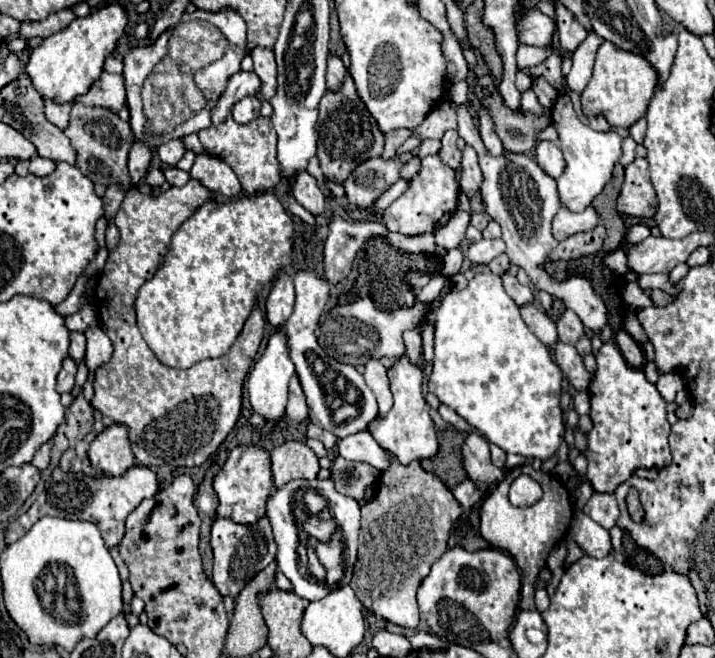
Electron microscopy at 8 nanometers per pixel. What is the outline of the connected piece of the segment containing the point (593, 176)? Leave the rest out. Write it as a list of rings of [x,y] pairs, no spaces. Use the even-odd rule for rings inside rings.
[[[560,94],[554,108],[552,108],[552,126],[558,130],[560,136],[560,150],[566,160],[566,168],[562,176],[558,178],[558,196],[560,202],[570,210],[570,212],[582,212],[588,208],[602,192],[606,182],[612,178],[612,168],[620,158],[620,144],[622,138],[616,132],[598,132],[586,126],[574,112],[572,100],[568,94]]]

